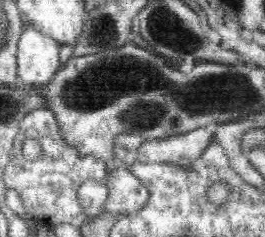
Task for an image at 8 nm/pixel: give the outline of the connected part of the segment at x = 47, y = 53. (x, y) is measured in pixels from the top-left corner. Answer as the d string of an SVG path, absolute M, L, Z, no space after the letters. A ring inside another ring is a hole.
M27 23L17 43L16 59L19 81L31 83L33 86L45 85L53 80L54 74L62 66L60 63L60 42Z

